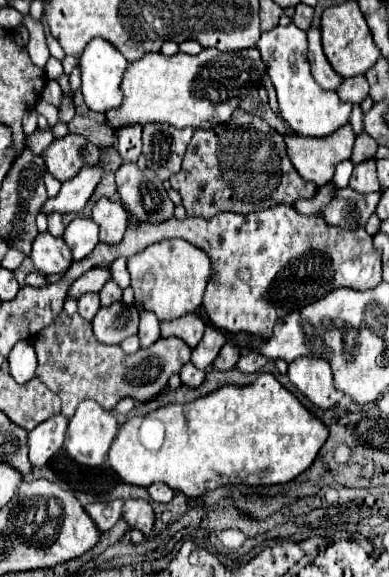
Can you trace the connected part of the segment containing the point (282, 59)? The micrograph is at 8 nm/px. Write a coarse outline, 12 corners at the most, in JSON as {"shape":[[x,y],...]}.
{"shape":[[294,22],[262,32],[280,112],[296,134],[322,138],[352,104],[322,90]]}

